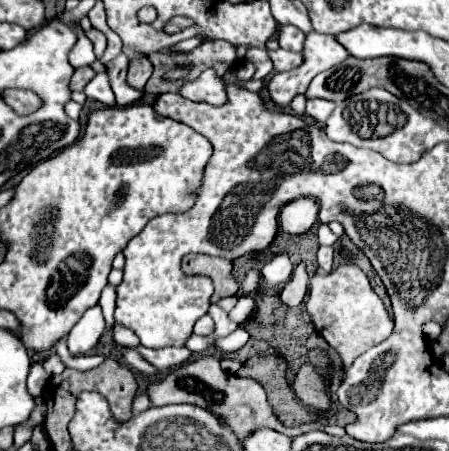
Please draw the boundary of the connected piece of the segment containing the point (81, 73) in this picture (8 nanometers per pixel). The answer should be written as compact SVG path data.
M82 66L82 68L78 68L78 70L74 72L72 82L70 82L70 88L72 88L72 90L82 92L82 90L84 90L84 86L86 86L94 76L96 76L96 72L94 72L90 66Z

